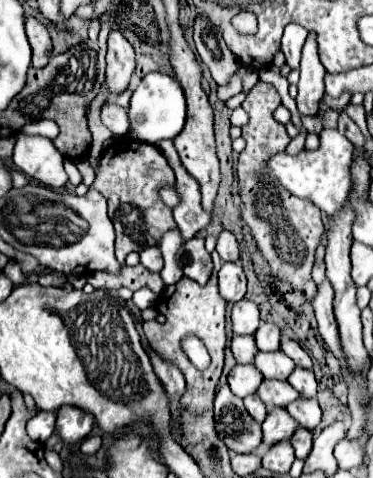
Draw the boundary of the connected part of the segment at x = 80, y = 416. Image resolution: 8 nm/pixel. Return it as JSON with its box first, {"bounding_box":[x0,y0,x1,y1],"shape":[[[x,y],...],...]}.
{"bounding_box":[54,407,94,443],"shape":[[[60,407],[56,411],[56,429],[54,433],[64,441],[64,443],[78,443],[86,439],[94,425],[94,417],[86,411],[80,411],[78,407]]]}

